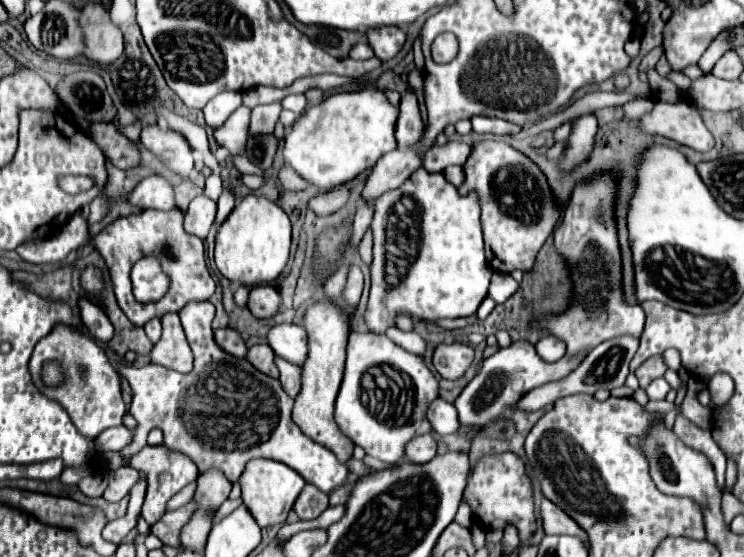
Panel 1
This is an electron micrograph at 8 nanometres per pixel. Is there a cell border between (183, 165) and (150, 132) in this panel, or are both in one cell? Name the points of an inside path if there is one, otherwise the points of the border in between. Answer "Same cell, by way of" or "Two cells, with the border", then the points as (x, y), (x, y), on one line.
Same cell, by way of (180, 154)

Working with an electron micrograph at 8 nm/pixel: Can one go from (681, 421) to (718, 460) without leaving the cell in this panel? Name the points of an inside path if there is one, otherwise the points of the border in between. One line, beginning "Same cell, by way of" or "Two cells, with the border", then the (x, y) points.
Same cell, by way of (703, 438)

